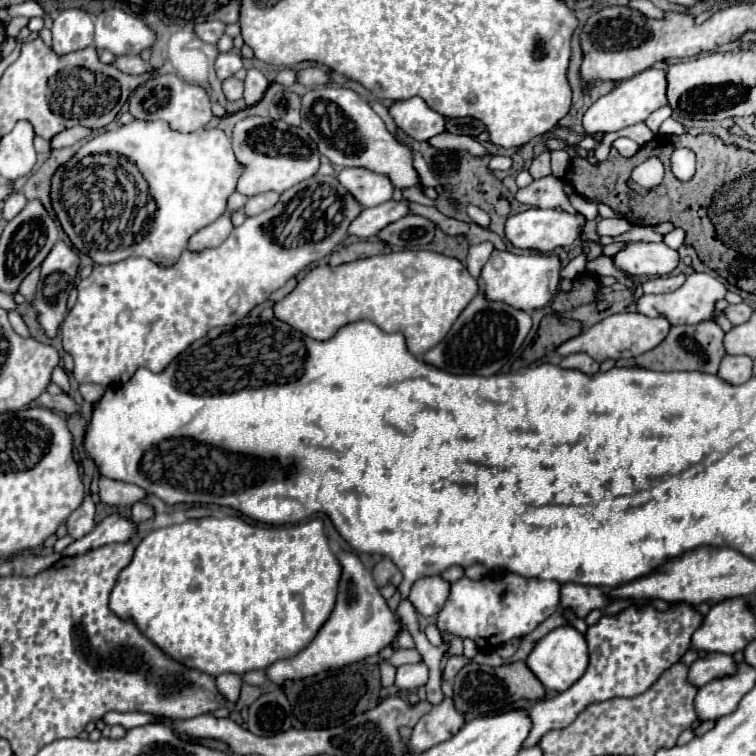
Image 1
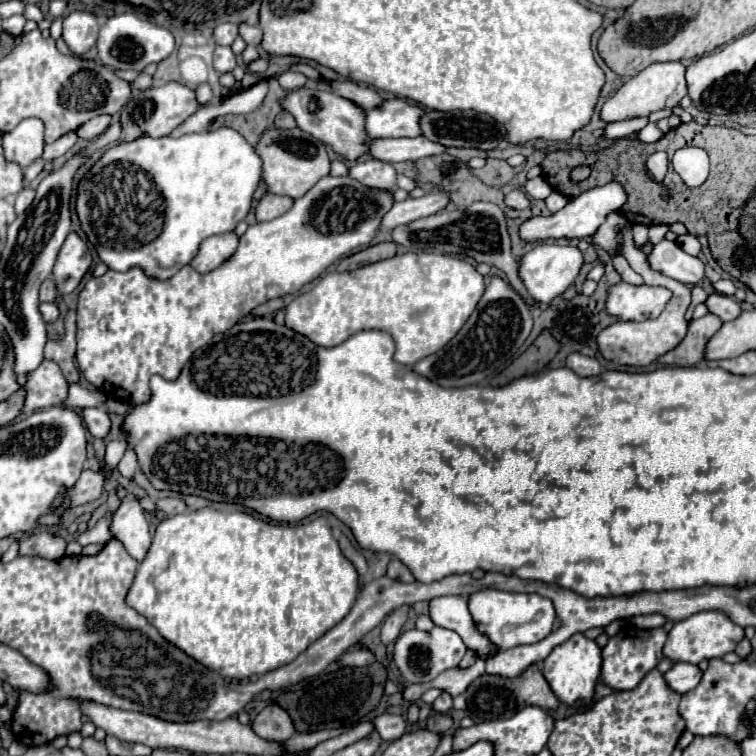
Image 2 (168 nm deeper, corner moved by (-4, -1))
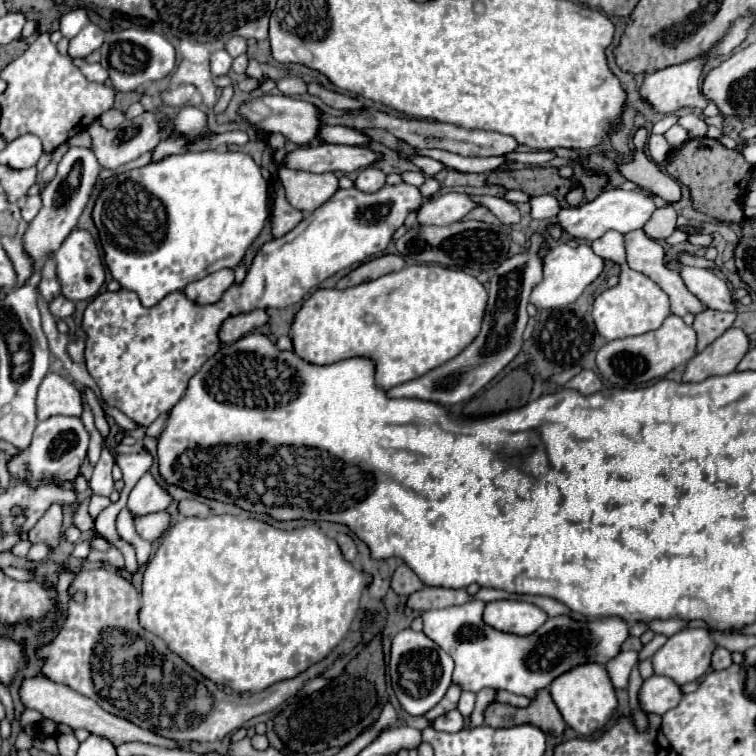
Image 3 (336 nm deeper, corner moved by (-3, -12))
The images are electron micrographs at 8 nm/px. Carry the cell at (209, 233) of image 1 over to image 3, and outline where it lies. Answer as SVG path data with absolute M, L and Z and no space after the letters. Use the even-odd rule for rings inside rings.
M219 270L219 272L215 272L215 274L209 274L209 276L203 278L203 280L191 282L191 284L183 290L183 294L185 294L189 300L193 300L193 302L197 302L197 304L201 304L201 306L205 306L205 304L215 304L215 302L221 300L223 292L225 292L231 284L233 284L233 270Z

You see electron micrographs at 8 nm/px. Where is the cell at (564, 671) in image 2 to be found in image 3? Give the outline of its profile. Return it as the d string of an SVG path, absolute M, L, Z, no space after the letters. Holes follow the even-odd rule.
M583 664L565 672L563 676L555 678L551 684L551 696L557 704L563 720L581 736L589 736L601 730L617 710L617 696L615 688L609 680L607 670L601 664Z

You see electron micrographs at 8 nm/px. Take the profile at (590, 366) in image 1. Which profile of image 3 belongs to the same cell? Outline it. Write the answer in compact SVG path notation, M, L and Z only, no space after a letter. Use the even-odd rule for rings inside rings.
M583 370L581 374L577 374L575 378L571 378L567 384L565 384L565 388L573 388L573 390L579 390L581 394L595 394L595 392L599 392L601 388L603 388L603 382L601 382L601 378L595 374L595 372L591 372L591 370Z

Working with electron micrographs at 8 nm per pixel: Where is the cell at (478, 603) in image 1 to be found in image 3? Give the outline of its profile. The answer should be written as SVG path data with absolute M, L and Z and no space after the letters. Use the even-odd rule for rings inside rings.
M497 600L485 606L483 620L501 632L529 636L547 620L547 614L525 600Z

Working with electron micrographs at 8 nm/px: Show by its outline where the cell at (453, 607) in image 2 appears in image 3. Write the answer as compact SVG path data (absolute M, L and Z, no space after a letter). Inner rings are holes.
M471 600L461 606L423 612L423 632L455 662L453 684L467 692L483 688L507 690L535 700L537 692L547 688L557 676L581 664L607 664L621 652L621 644L629 636L629 626L619 616L575 620L571 614L549 618L531 636L515 636L499 632L483 622L485 602Z

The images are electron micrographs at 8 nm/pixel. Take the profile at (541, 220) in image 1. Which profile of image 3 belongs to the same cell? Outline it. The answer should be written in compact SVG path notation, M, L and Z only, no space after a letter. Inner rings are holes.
M607 190L599 194L593 202L577 208L565 208L559 212L561 228L571 238L581 238L587 242L593 242L595 238L601 238L607 230L617 230L621 234L627 234L631 230L639 230L645 226L645 222L655 212L655 202L649 190Z

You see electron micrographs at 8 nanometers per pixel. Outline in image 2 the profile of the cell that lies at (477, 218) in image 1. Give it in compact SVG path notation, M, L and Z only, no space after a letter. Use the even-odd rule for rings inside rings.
M548 243L548 245L536 245L532 251L524 253L518 259L518 277L524 283L528 295L536 303L552 303L554 297L562 295L570 283L578 277L580 267L582 267L582 253L574 245L558 245L558 243Z

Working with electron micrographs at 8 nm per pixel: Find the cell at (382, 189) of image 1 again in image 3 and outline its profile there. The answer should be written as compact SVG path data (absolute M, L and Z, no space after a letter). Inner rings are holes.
M367 166L355 180L355 188L361 192L377 192L381 186L385 186L385 174L373 166Z

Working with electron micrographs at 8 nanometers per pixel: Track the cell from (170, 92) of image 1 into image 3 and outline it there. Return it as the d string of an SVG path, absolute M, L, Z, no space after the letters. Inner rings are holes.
M143 112L141 116L137 116L133 120L125 120L115 130L105 130L99 124L99 120L95 120L93 124L87 126L87 132L93 138L93 148L91 150L93 150L93 154L97 156L99 164L103 168L119 168L121 164L127 164L131 160L137 160L141 154L151 152L159 144L159 138L161 138L161 134L159 134L159 122L149 112Z

